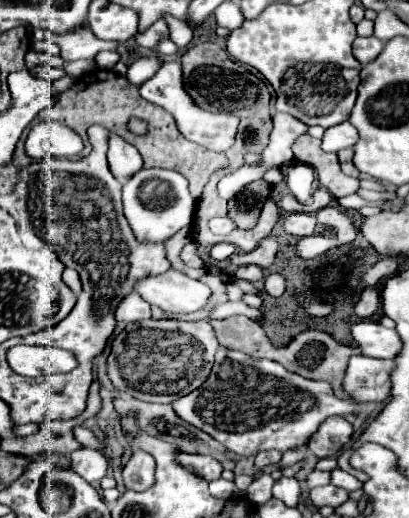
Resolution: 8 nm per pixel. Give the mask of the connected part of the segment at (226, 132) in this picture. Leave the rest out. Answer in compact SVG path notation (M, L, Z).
M164 62L160 66L160 70L140 86L140 96L144 100L172 112L178 122L180 132L188 140L192 140L208 150L214 150L214 152L226 152L234 144L234 138L238 132L238 118L230 116L230 114L214 114L214 112L198 110L198 106L194 106L194 102L190 102L190 96L186 94L184 86L182 86L182 68L178 62Z

